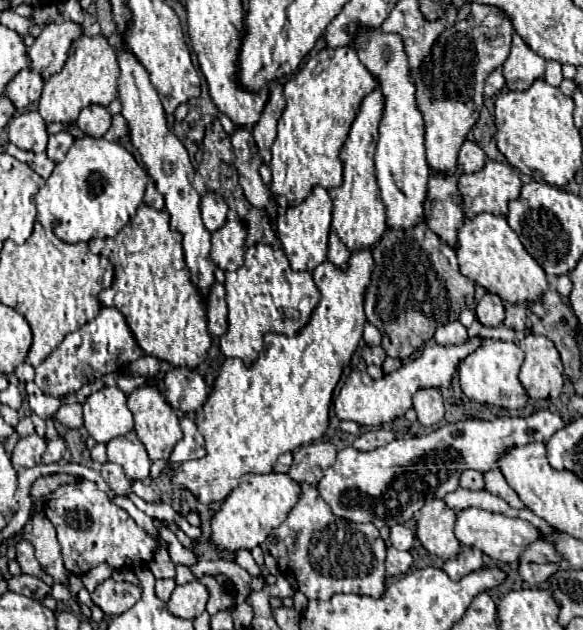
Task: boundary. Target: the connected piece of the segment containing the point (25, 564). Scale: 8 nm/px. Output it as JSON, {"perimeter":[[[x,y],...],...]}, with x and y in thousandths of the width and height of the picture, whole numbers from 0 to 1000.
{"perimeter":[[[38,857],[27,865],[27,890],[31,890],[39,911],[62,914],[84,930],[93,929],[91,917],[79,910],[63,890],[58,868],[51,860]]]}

